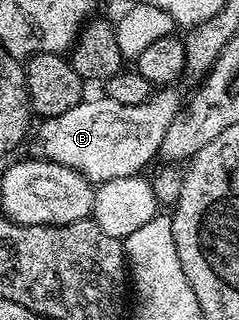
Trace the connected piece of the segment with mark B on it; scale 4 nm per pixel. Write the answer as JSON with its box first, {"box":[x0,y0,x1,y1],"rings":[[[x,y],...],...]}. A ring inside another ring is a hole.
{"box":[38,85,184,185],"rings":[[[171,85],[164,86],[141,105],[121,105],[106,97],[88,98],[73,105],[69,113],[43,119],[39,127],[38,154],[73,168],[95,185],[117,177],[139,175],[142,167],[158,156],[165,129],[169,129],[173,117],[184,106],[184,96],[179,96],[175,89]]]}

